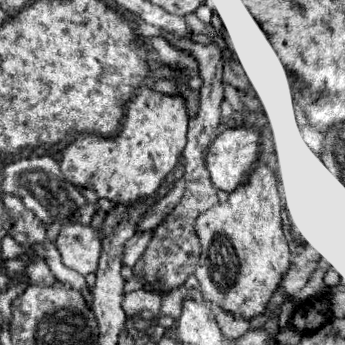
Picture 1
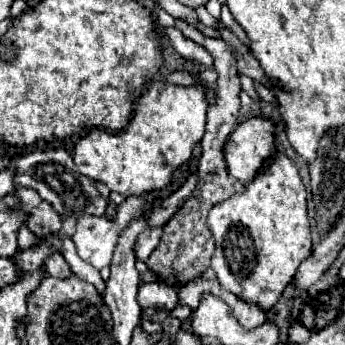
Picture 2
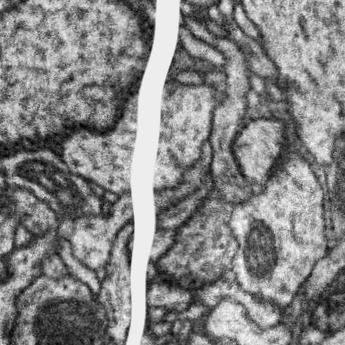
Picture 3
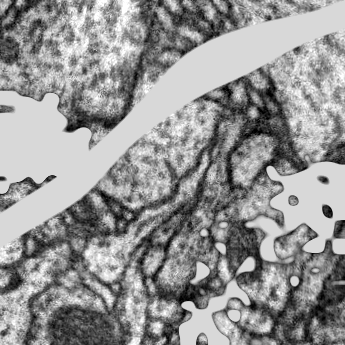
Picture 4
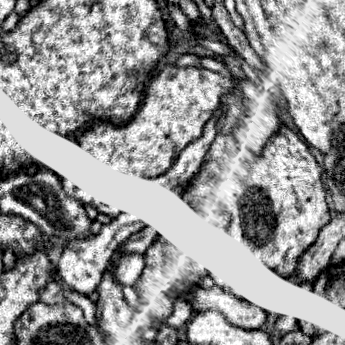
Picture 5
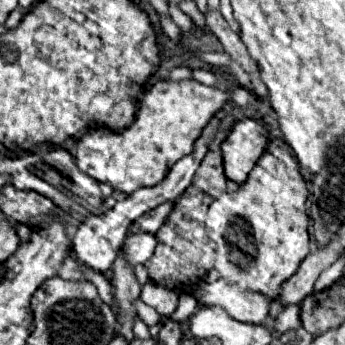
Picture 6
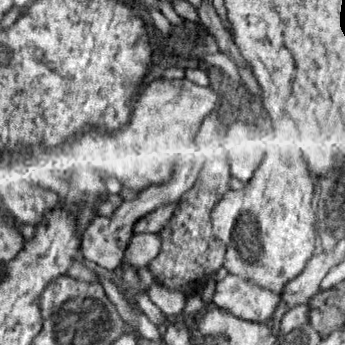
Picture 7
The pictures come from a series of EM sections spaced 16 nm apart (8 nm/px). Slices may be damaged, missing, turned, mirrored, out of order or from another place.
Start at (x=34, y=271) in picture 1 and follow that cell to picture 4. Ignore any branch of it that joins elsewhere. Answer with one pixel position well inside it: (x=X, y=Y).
(x=70, y=280)

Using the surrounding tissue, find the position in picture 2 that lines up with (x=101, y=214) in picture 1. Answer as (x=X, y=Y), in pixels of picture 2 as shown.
(x=114, y=207)

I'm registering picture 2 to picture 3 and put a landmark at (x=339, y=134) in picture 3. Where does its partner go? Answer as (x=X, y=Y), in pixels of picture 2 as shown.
(x=325, y=133)

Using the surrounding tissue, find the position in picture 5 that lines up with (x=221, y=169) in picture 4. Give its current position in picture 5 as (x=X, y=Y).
(x=227, y=145)

